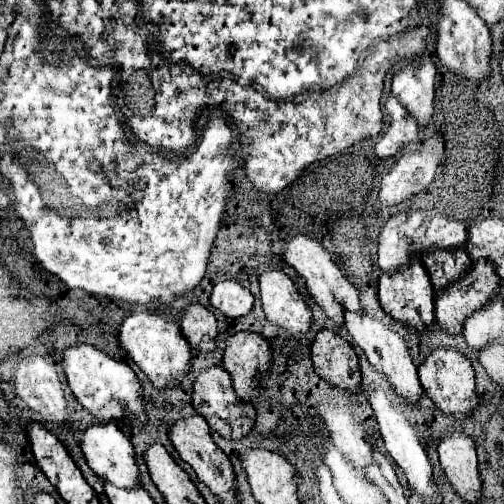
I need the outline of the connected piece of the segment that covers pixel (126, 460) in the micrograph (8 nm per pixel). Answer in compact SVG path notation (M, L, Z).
M95 420L85 430L81 430L79 446L81 446L81 452L83 452L89 468L97 476L111 480L111 484L115 484L117 488L131 488L135 482L139 482L139 478L137 478L139 470L137 470L137 464L135 464L135 458L133 458L133 444L119 430L117 424L113 424L113 422L103 424L103 422Z

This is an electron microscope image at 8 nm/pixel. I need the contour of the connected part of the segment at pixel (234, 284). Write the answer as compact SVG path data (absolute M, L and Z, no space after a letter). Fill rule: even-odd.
M221 280L213 286L209 302L213 308L223 312L229 318L245 316L253 308L251 292L241 286L237 280Z

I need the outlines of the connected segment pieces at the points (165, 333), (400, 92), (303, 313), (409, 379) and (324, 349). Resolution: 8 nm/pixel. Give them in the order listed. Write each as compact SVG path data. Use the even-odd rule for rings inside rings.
M143 310L127 316L119 328L119 344L127 350L129 358L151 378L153 386L165 388L175 386L189 370L191 346L181 336L177 322L167 320L167 316L155 310Z
M421 60L417 64L403 66L393 76L391 92L401 106L407 108L421 126L425 126L433 114L435 64Z
M269 270L259 276L263 312L269 322L291 334L303 334L311 326L311 312L297 292L293 280L281 270Z
M345 312L345 328L353 336L353 340L359 344L359 348L365 352L365 356L371 362L371 366L377 368L379 372L383 372L389 378L389 382L393 384L397 394L407 398L409 402L417 402L421 392L423 392L423 388L419 384L417 366L413 364L413 358L409 354L409 348L407 348L405 340L403 340L403 336L397 334L391 326L383 324L381 320L375 320L373 316L369 316L365 312L359 312L359 314Z
M321 328L311 344L311 360L315 372L329 384L357 390L361 382L357 354L351 344L329 328Z

